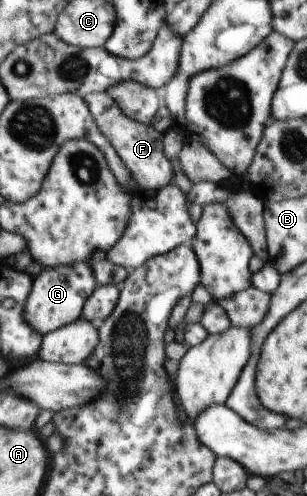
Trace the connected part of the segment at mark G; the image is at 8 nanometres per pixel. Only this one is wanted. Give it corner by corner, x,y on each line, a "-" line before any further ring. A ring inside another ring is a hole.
88,262
51,268
45,266
42,273
33,281
24,307
24,319
40,335
46,335
65,325
70,325
80,318
84,303
94,293
97,286
98,283
94,279
94,273

